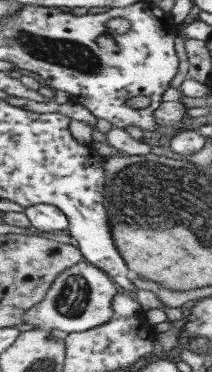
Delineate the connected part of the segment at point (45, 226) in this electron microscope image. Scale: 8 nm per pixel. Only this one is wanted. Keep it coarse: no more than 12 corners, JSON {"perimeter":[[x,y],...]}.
{"perimeter":[[54,204],[25,208],[32,228],[67,233],[69,219]]}

